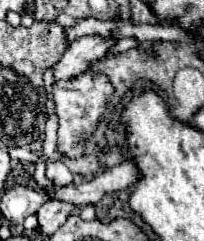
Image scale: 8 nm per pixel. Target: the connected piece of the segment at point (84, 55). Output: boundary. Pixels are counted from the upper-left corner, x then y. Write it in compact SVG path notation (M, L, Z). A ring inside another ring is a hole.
M82 36L74 40L64 52L62 60L52 66L54 78L70 80L76 74L86 72L94 62L102 60L112 50L114 42L116 38L104 38L104 36Z

